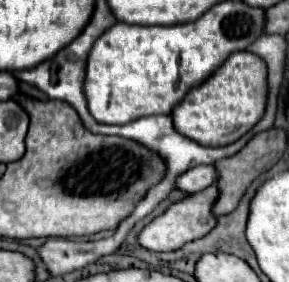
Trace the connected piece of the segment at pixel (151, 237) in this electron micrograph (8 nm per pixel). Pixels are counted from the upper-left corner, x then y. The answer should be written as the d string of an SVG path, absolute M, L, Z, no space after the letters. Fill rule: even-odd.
M210 186L208 190L196 192L192 196L188 196L182 202L172 204L162 216L158 216L156 220L152 220L138 236L138 242L148 248L148 250L156 250L156 252L174 252L180 250L186 242L194 242L202 236L206 236L214 226L216 226L216 216L212 214L212 206L218 200L218 186Z

